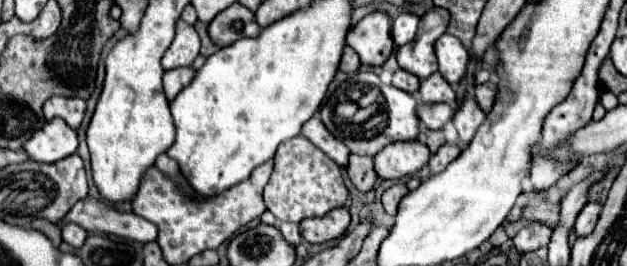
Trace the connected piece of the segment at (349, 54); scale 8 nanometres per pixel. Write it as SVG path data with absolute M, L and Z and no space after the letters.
M347 46L345 52L343 52L343 58L341 58L341 66L339 66L339 70L341 70L341 72L347 72L347 74L353 74L353 72L359 70L359 66L361 66L359 56L355 54L353 48Z

